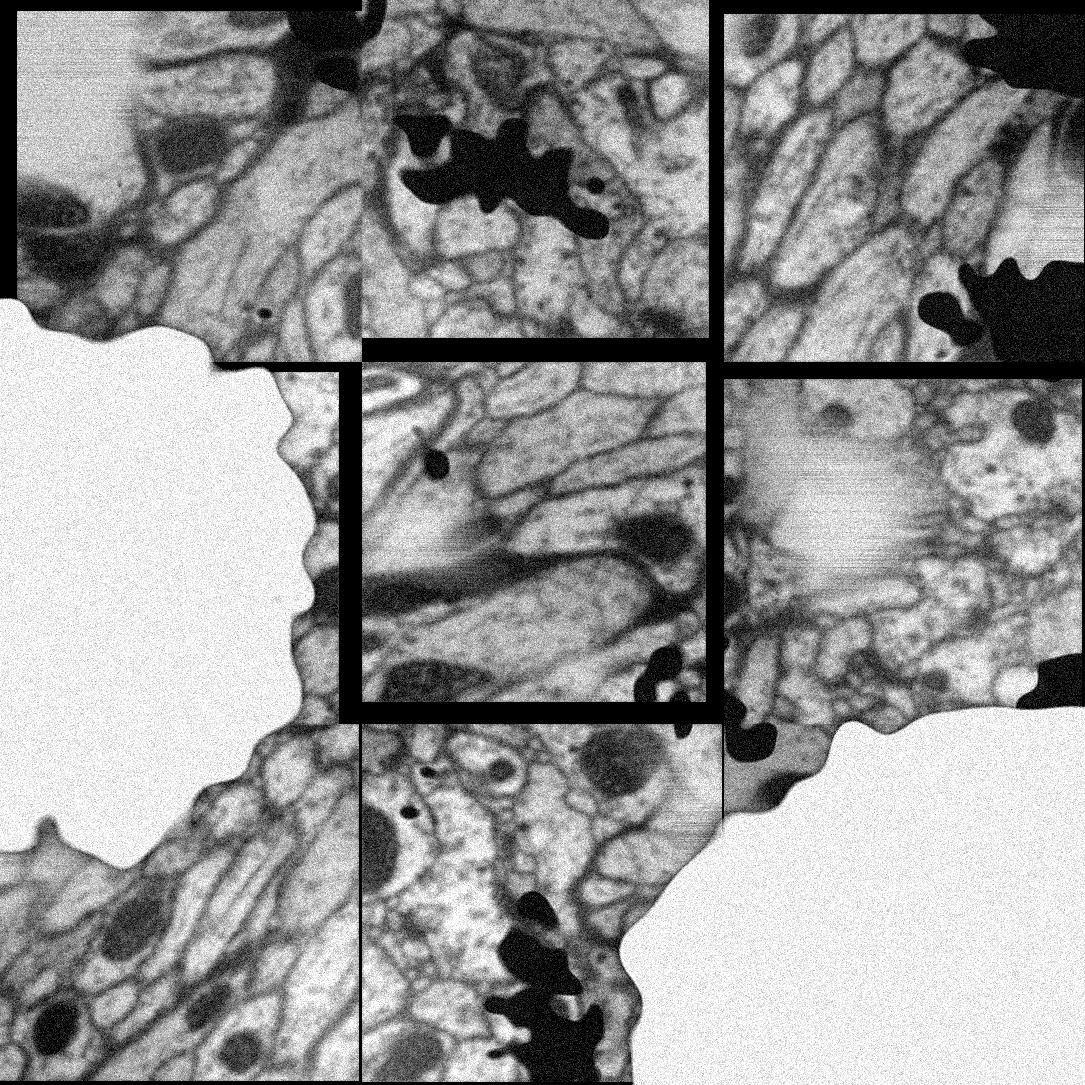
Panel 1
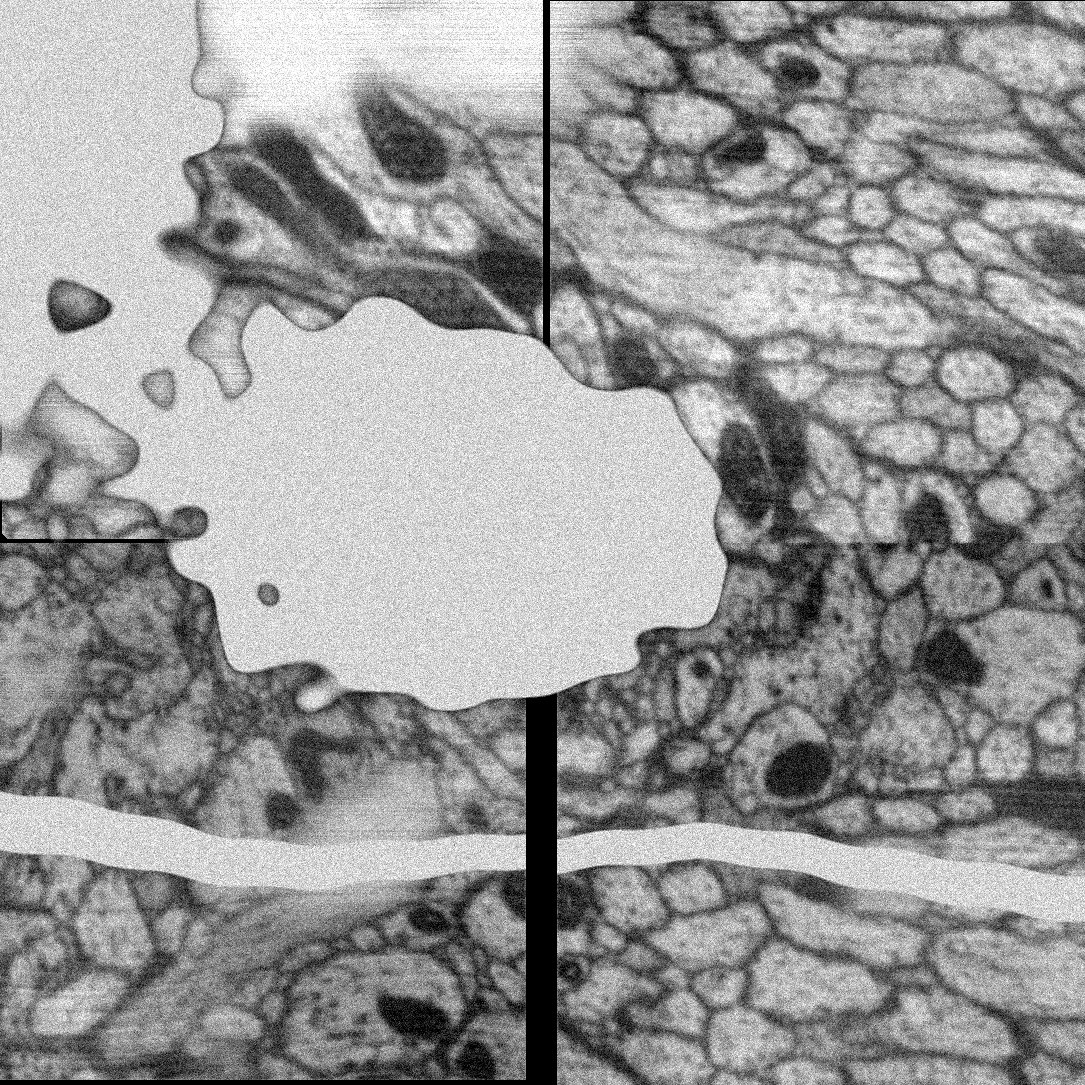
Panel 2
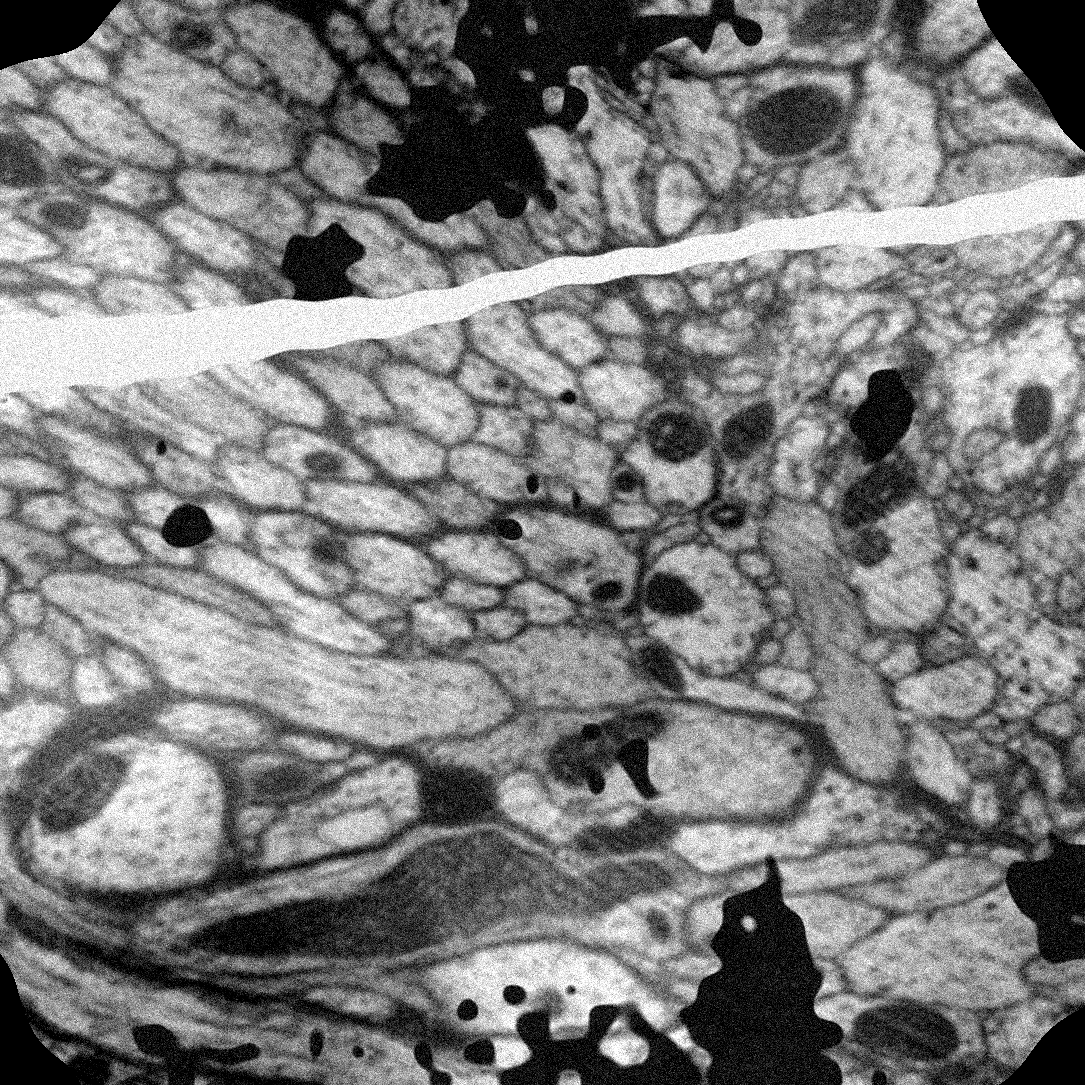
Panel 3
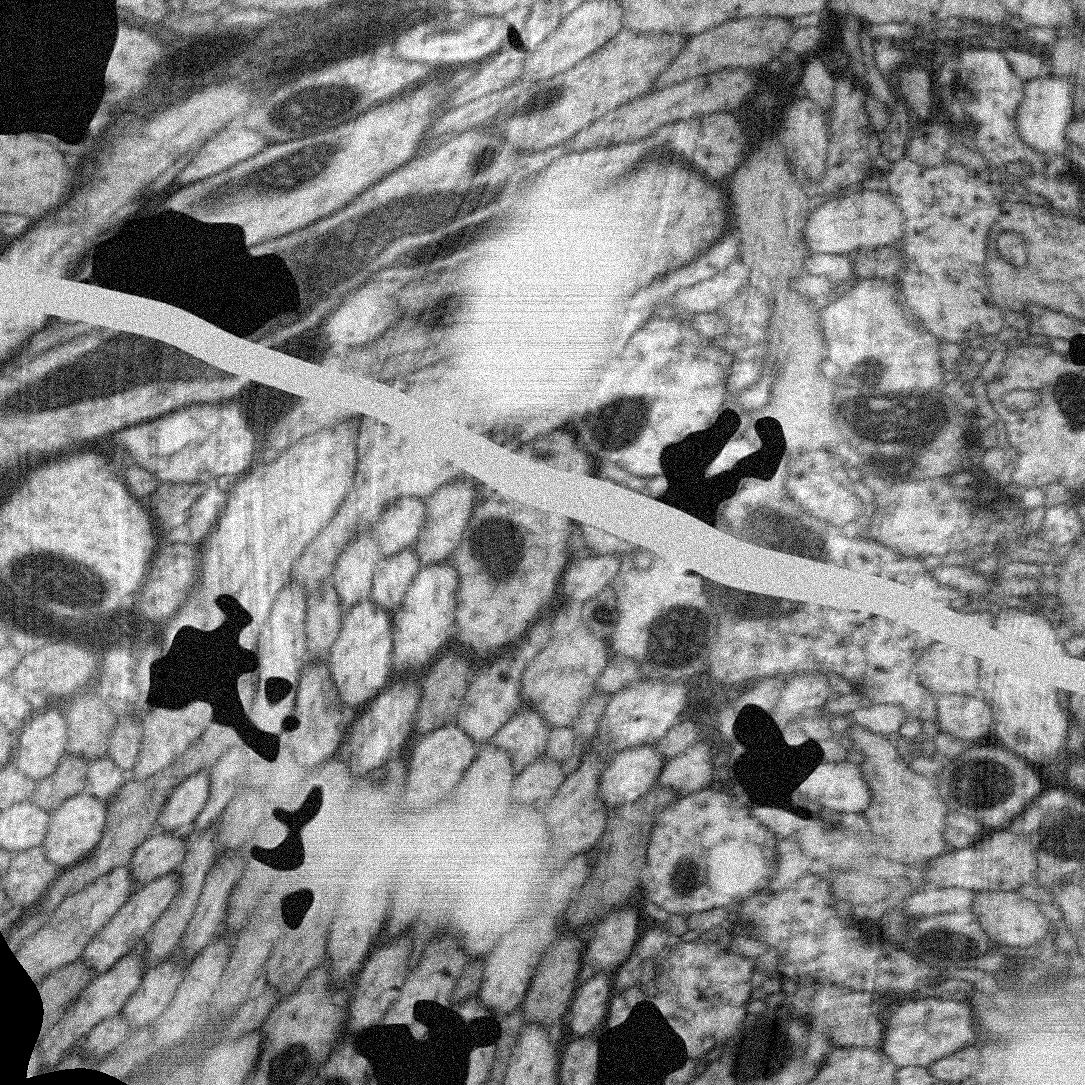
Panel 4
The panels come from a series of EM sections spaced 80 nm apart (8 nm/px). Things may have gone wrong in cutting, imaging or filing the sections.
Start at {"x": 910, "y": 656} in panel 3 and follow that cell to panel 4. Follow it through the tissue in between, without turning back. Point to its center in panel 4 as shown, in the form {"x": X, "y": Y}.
{"x": 837, "y": 268}

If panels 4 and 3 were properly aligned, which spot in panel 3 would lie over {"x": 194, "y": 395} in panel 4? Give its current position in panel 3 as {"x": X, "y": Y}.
{"x": 394, "y": 852}

